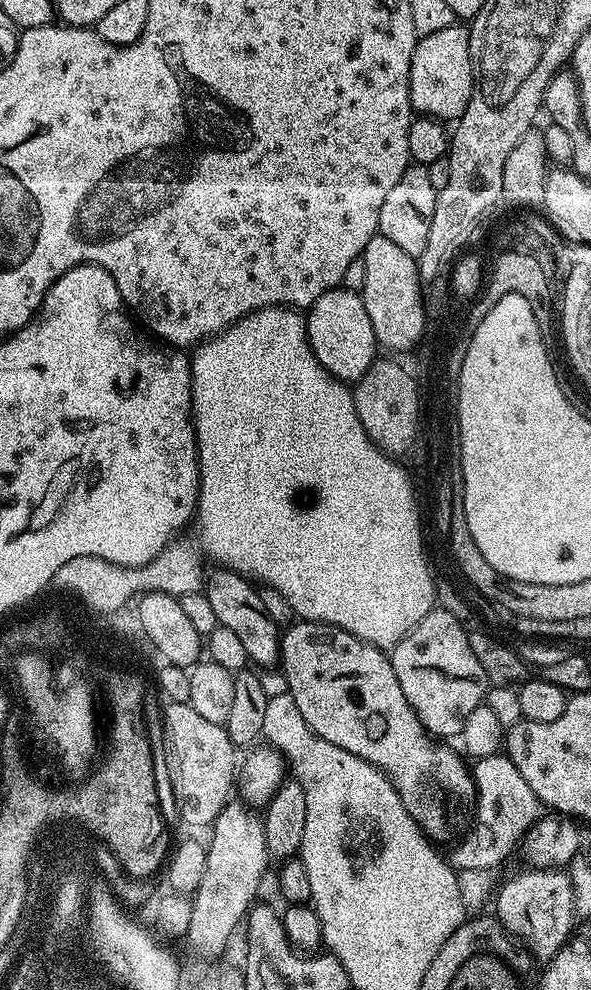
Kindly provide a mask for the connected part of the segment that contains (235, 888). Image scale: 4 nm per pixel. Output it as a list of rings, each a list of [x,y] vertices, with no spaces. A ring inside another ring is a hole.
[[[239,803],[226,805],[210,825],[213,836],[212,841],[206,844],[206,870],[202,870],[202,882],[198,882],[191,897],[192,913],[188,916],[186,936],[188,932],[189,946],[201,952],[205,961],[215,961],[225,955],[223,952],[228,944],[228,936],[234,935],[236,927],[239,924],[241,927],[247,917],[248,909],[257,899],[256,891],[264,880],[264,871],[270,864],[263,819],[255,816],[252,813],[255,811],[247,803]]]

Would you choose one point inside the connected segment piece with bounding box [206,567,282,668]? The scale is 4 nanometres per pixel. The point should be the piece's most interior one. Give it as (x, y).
(236, 601)

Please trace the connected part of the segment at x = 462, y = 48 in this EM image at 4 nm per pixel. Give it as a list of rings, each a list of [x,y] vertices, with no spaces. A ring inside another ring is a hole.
[[[451,24],[417,41],[415,50],[411,54],[408,86],[415,113],[444,122],[452,122],[460,118],[469,104],[473,88],[469,32],[465,25]]]

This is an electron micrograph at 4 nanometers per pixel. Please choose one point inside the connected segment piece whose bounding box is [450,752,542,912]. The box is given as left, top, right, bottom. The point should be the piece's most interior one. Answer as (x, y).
(506, 806)

